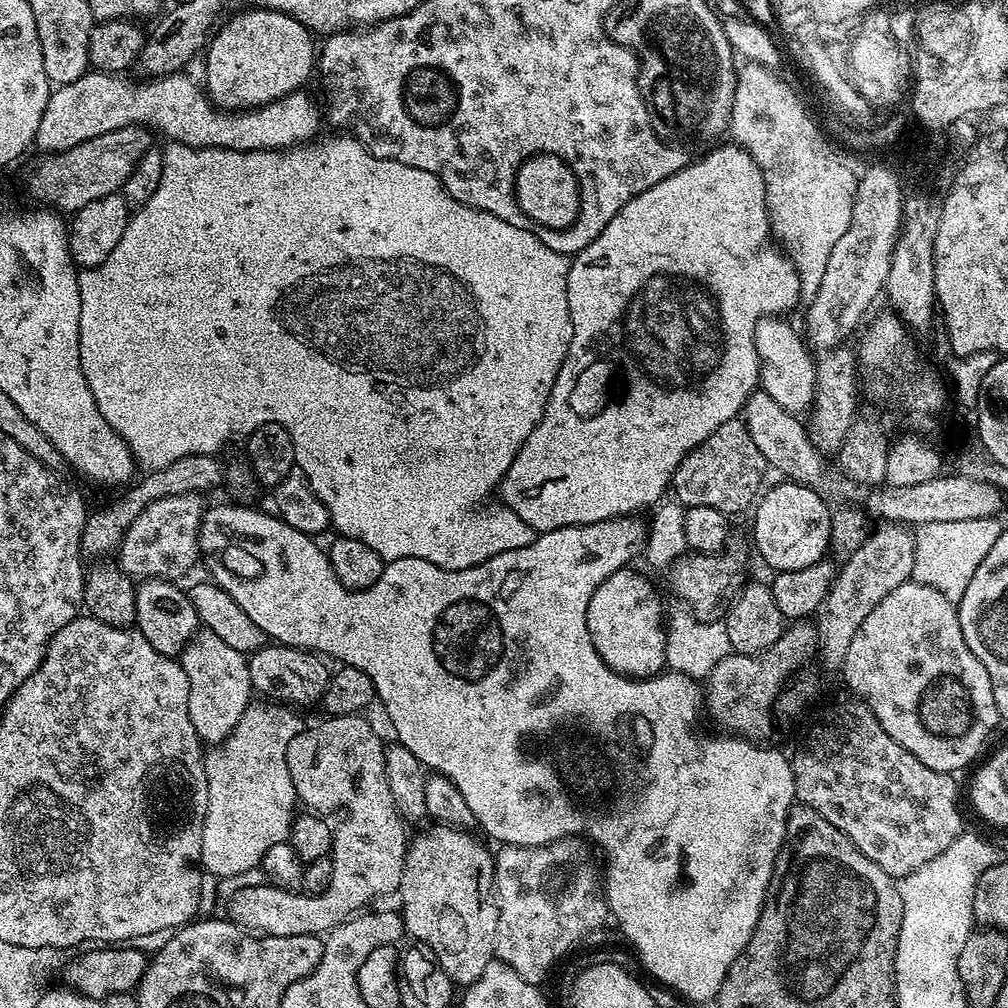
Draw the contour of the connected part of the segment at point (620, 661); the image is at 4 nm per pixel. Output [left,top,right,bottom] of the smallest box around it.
[586,566,668,678]

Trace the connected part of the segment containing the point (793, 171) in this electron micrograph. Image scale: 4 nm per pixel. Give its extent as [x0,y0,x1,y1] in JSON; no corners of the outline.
[730,62,858,310]

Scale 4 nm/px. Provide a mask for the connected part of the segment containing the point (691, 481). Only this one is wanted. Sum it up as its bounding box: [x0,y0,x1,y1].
[670,418,768,514]

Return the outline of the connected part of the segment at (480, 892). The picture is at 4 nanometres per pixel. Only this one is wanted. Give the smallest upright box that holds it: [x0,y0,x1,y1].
[398,826,500,986]

